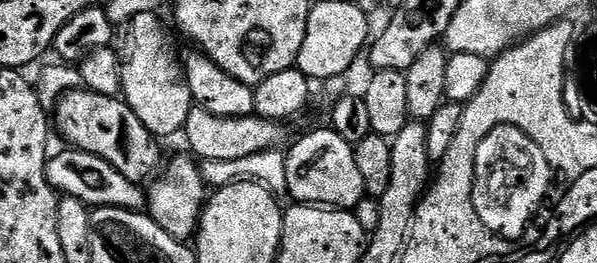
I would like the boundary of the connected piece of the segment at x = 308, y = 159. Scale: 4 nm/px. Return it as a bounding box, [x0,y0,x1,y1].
[286,126,365,210]

